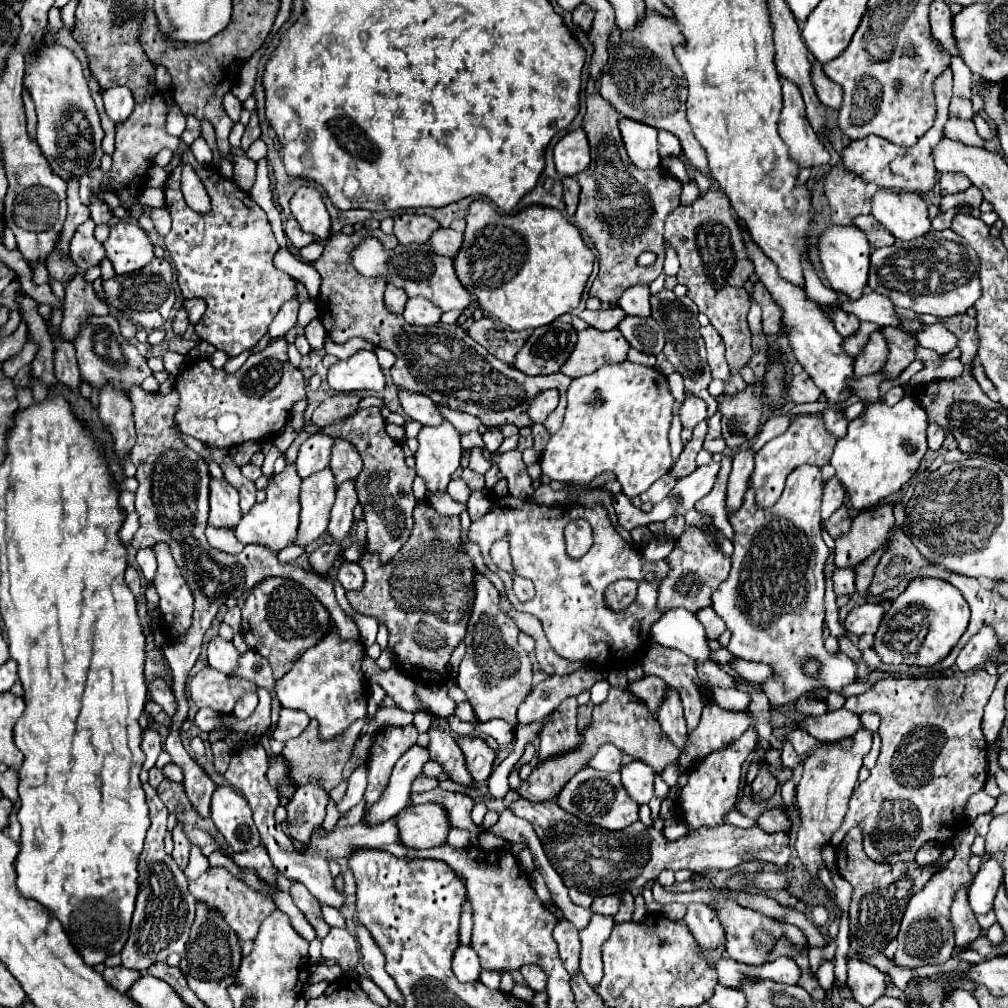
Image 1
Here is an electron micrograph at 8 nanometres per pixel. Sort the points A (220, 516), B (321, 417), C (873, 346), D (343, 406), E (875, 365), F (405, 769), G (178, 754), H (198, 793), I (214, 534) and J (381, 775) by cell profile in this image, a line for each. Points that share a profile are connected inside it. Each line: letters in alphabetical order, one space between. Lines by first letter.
A
B D
C E
F
G H
I
J

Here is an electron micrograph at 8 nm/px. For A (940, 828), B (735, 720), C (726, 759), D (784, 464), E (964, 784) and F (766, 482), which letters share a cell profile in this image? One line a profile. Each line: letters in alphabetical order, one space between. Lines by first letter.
A E
B
C
D F

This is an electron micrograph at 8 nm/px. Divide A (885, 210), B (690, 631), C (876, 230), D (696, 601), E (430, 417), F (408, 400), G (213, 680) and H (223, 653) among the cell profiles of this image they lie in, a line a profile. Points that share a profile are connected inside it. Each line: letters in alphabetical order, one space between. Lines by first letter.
A
B
C
D
E F
G
H

